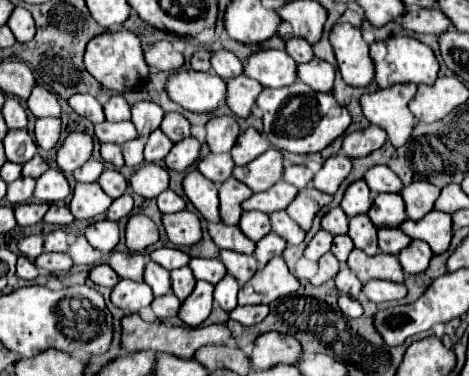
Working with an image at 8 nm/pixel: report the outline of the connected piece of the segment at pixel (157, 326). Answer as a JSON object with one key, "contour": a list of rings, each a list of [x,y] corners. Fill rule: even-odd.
{"contour":[[[137,313],[125,315],[121,319],[121,347],[125,351],[143,351],[151,349],[155,353],[173,353],[181,359],[193,359],[193,353],[203,345],[219,345],[231,337],[229,329],[223,325],[207,325],[207,327],[169,327],[161,321],[147,323]]]}

